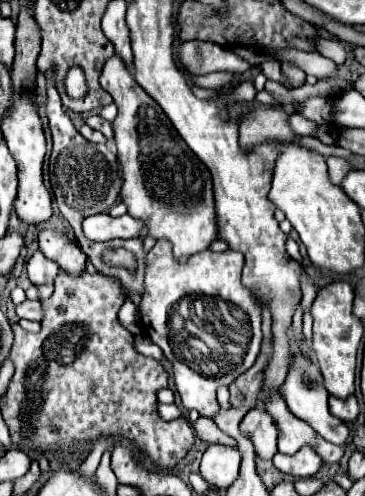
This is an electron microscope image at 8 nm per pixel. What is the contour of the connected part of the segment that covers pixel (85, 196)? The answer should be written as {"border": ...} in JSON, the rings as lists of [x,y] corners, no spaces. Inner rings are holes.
{"border":[[[47,78],[47,94],[49,94],[49,102],[47,102],[47,118],[49,118],[49,128],[53,134],[53,152],[51,152],[51,162],[49,162],[49,176],[51,176],[51,188],[55,194],[55,202],[63,214],[63,218],[71,224],[73,232],[75,232],[75,240],[81,246],[81,250],[87,254],[87,258],[93,262],[95,270],[105,276],[105,278],[113,278],[121,284],[123,292],[127,298],[137,300],[139,296],[143,296],[145,292],[145,256],[147,250],[143,248],[143,240],[135,238],[135,240],[109,240],[109,242],[91,242],[89,238],[85,238],[83,234],[83,218],[91,216],[91,214],[99,214],[99,212],[107,212],[117,200],[119,200],[119,190],[123,184],[123,174],[121,174],[121,166],[117,160],[117,154],[111,152],[105,144],[91,144],[87,142],[73,126],[73,122],[69,120],[69,116],[65,114],[59,94],[53,86],[53,82]],[[107,246],[123,246],[131,252],[137,254],[137,270],[135,274],[131,274],[125,268],[107,268],[101,262],[101,252]]]}

